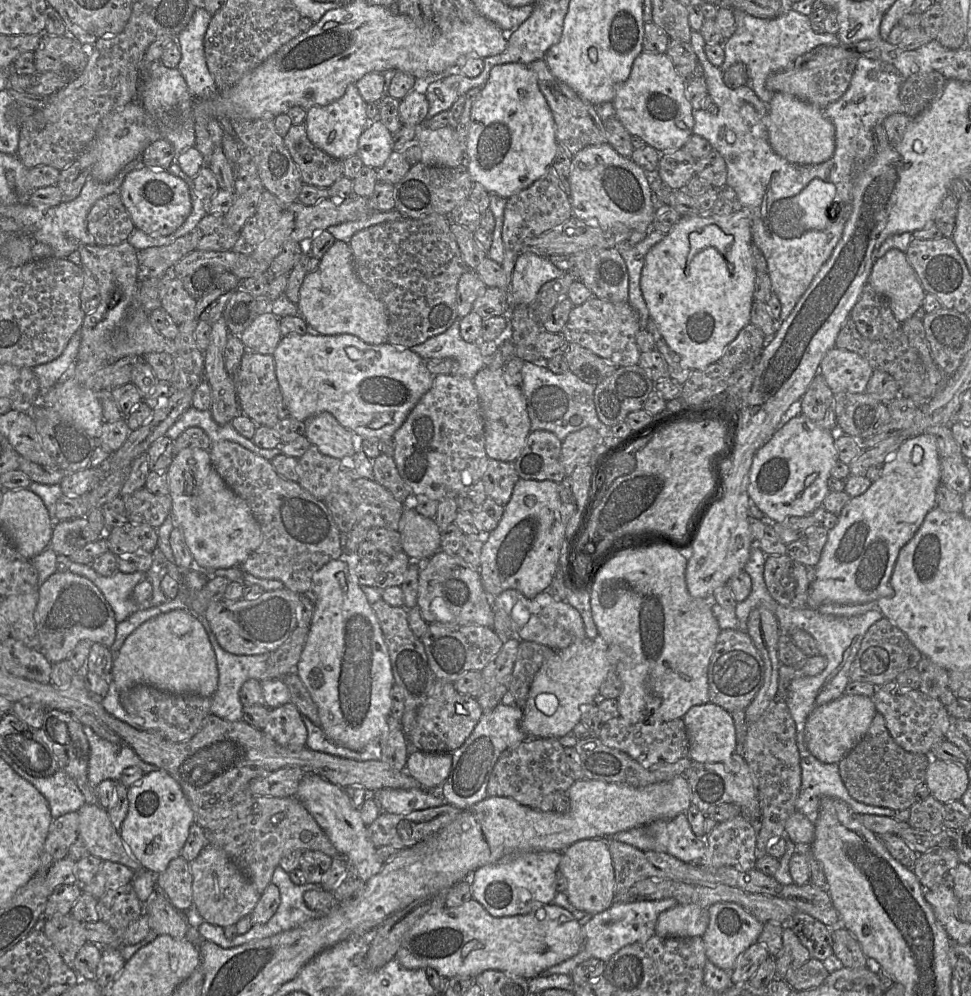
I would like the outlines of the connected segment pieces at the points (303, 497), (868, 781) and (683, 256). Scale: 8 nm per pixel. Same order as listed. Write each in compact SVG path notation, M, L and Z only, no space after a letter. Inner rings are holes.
M227 440L215 442L208 451L216 472L228 487L248 504L261 528L261 545L239 566L241 570L260 579L279 580L285 588L299 595L310 595L313 575L328 562L340 559L343 554L340 545L341 532L325 503L312 496L298 482L282 478L270 461L238 443Z
M876 712L869 729L859 743L838 762L839 773L855 800L894 810L909 809L915 801L917 786L925 782L930 755L909 752L890 735L884 716Z
M742 208L735 210L729 215L719 216L712 214L701 214L697 216L682 216L670 233L666 234L663 240L654 245L648 252L641 275L641 291L652 318L659 332L668 346L679 355L679 363L684 368L690 370L701 370L708 365L717 362L725 350L739 334L740 330L750 323L750 313L753 304L753 294L755 290L756 270L751 256L752 233L751 214Z

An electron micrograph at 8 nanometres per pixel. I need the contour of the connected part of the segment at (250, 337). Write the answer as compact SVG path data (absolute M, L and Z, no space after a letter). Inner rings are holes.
M265 311L253 320L239 339L248 351L272 355L281 337L279 319L270 311Z

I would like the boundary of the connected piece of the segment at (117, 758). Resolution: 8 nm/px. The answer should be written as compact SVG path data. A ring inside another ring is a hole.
M83 726L90 746L88 779L93 787L104 780L119 782L123 771L129 767L139 767L144 774L159 770L155 765L140 759L127 744L114 744L98 736L89 726Z

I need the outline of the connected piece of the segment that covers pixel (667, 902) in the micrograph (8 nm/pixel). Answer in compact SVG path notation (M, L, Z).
M673 898L660 900L641 900L635 902L614 902L608 909L595 914L591 920L582 925L584 943L582 949L573 957L559 964L551 966L544 975L570 975L577 965L590 958L597 958L604 962L617 953L621 948L634 944L644 943L655 934L655 926L659 915L675 907L678 902Z

